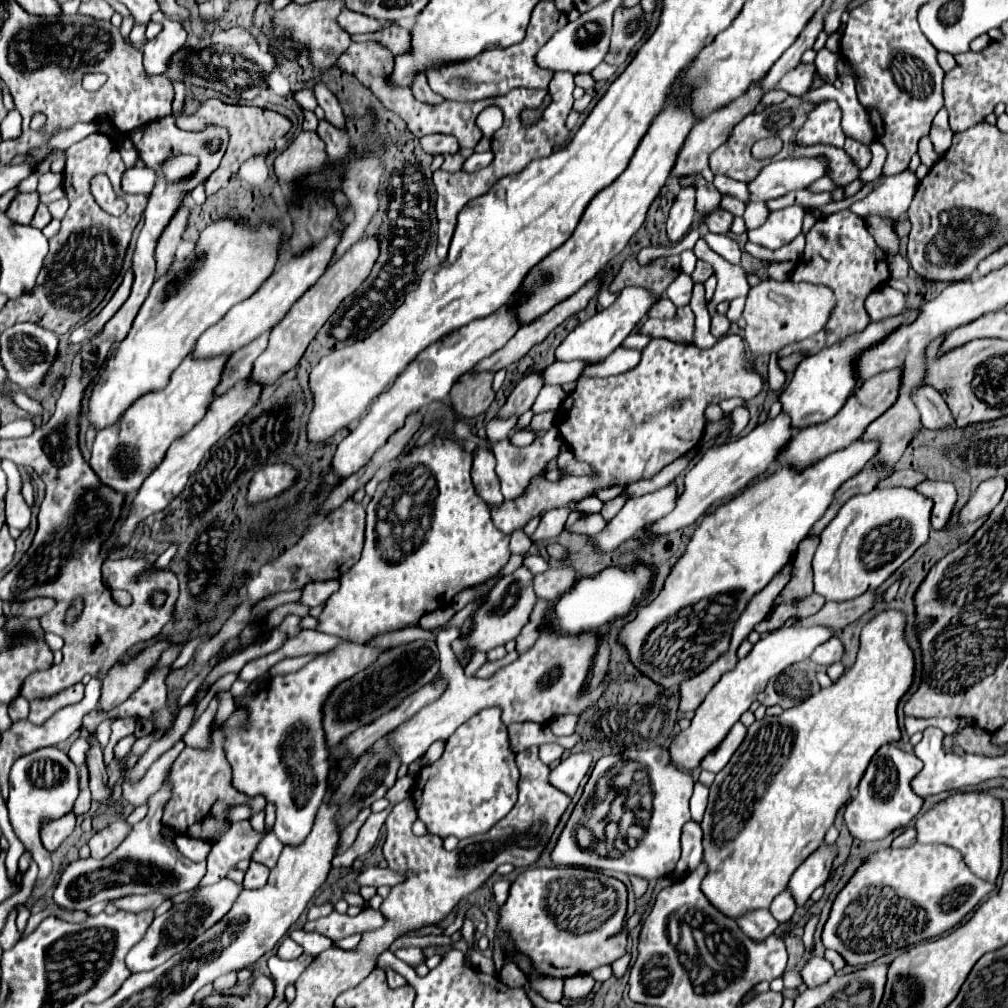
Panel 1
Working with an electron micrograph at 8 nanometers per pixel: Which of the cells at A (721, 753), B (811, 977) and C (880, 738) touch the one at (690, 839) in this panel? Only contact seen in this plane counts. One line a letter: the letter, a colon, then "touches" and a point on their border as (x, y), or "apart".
A: apart
B: apart
C: touches (701, 841)

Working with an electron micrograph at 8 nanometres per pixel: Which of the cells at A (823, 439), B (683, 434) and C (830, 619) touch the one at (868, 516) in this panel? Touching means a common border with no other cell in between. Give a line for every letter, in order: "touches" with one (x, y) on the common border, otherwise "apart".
A: apart
B: apart
C: touches (852, 598)

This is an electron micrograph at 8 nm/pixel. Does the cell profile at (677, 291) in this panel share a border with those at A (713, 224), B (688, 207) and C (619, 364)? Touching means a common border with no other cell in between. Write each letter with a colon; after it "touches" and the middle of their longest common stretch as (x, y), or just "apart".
A: apart
B: apart
C: apart

